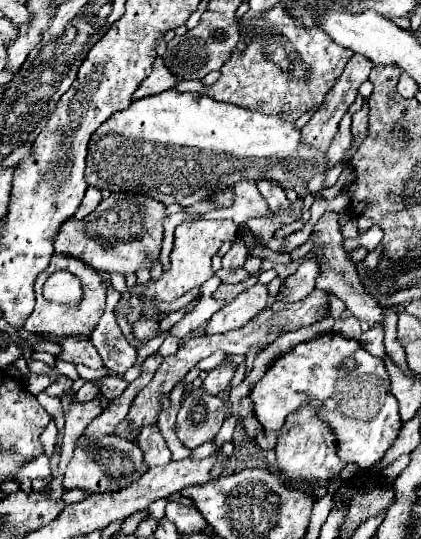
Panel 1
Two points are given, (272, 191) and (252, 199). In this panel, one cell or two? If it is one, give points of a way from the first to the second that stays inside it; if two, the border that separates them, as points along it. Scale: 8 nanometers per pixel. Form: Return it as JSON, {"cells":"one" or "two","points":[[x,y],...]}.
{"cells":"two","points":[[256,181],[256,186],[258,187],[260,194],[262,194],[264,200],[266,200],[268,206],[270,207],[270,210],[273,213]]}

